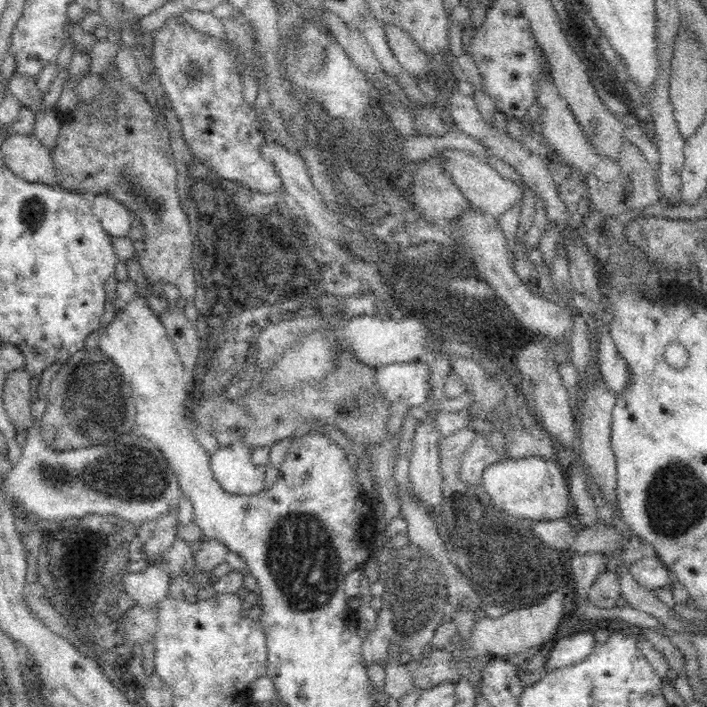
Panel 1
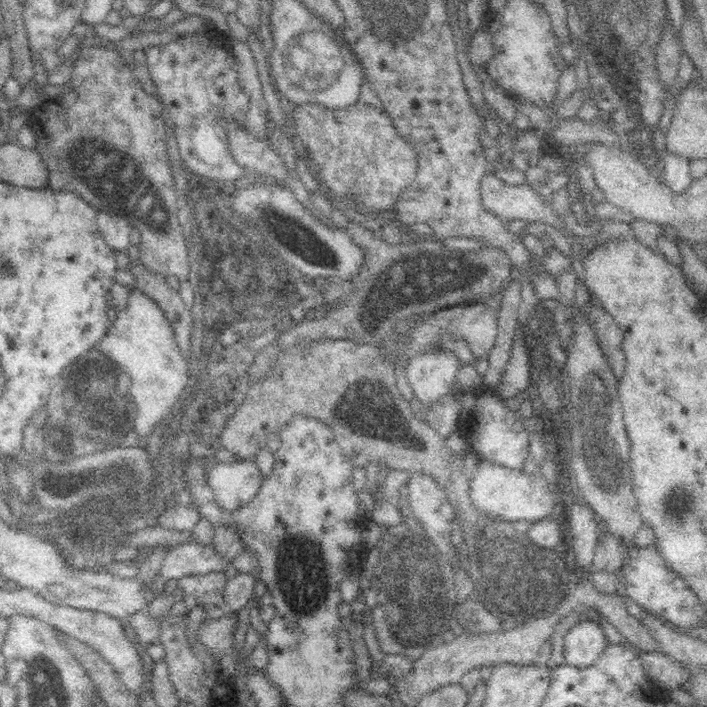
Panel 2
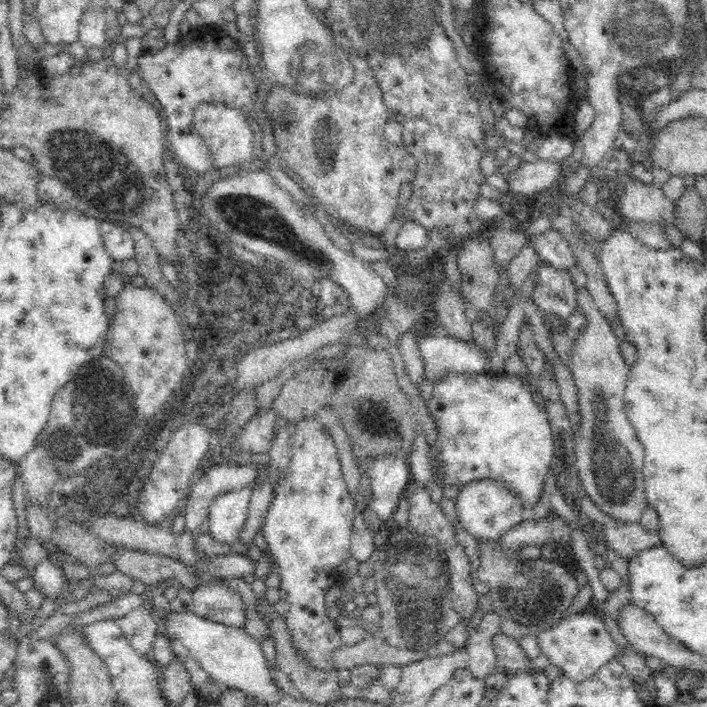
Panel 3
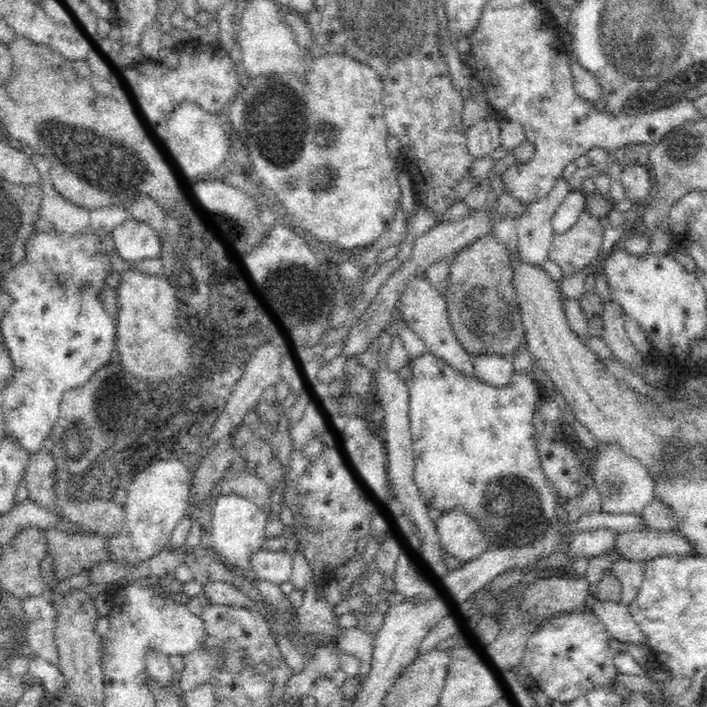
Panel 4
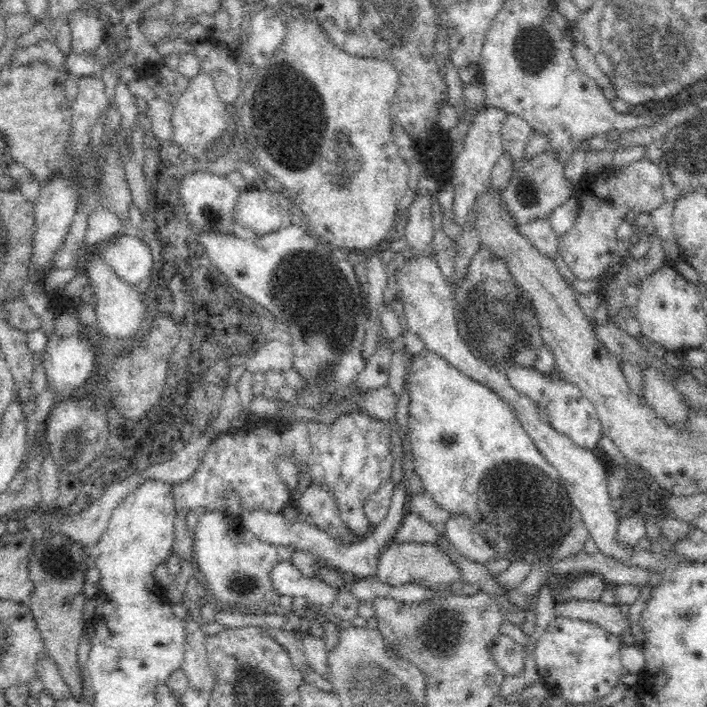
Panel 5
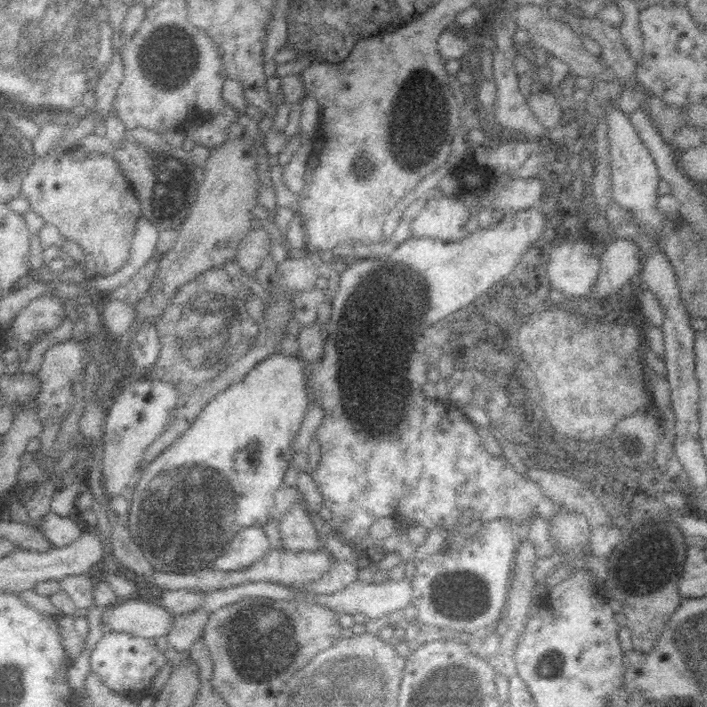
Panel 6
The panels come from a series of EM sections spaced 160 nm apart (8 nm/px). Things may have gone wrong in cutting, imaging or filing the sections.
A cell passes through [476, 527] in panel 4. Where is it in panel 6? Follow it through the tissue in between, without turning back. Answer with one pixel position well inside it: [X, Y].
[250, 545]

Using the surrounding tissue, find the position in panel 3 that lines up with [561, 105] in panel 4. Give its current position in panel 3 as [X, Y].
[565, 102]

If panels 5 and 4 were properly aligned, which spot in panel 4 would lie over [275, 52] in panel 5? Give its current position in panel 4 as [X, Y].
[263, 60]

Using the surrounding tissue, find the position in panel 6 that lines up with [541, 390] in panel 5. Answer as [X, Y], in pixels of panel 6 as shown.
[165, 390]

